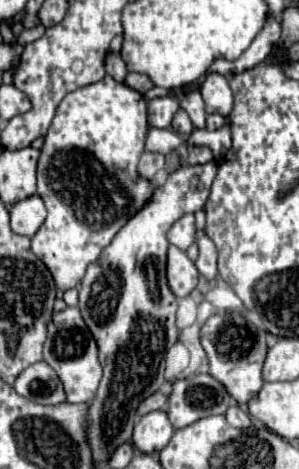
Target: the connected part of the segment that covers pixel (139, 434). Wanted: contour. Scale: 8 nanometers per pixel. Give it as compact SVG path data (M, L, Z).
M151 411L143 415L133 429L133 445L141 453L159 453L173 437L175 429L165 411Z

